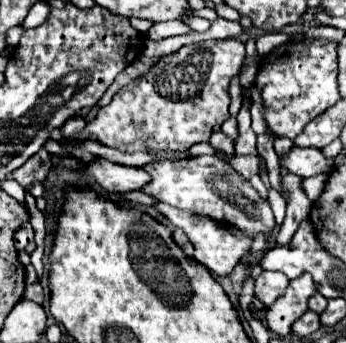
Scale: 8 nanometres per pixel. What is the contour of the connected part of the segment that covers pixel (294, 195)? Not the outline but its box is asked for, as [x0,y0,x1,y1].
[277,174,314,244]

